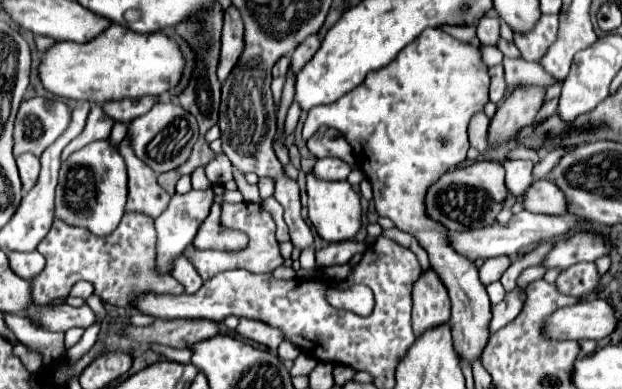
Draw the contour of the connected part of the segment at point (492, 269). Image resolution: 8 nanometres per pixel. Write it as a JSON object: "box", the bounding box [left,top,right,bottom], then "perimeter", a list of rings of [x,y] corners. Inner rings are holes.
{"box":[479,256,511,286],"perimeter":[[[509,256],[487,258],[485,264],[479,268],[479,278],[481,278],[481,282],[487,286],[487,284],[499,280],[501,274],[509,268],[509,264],[511,264],[511,258],[509,258]]]}

